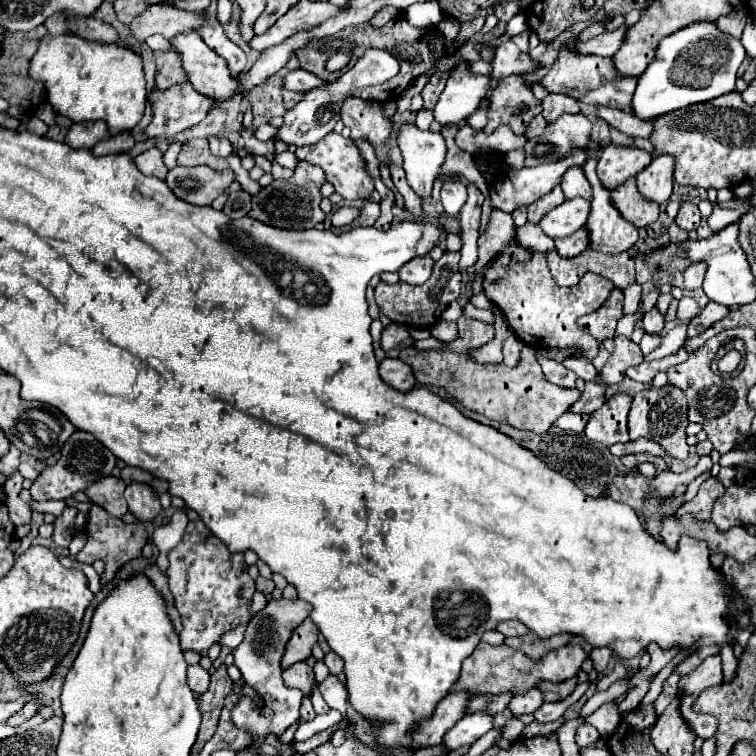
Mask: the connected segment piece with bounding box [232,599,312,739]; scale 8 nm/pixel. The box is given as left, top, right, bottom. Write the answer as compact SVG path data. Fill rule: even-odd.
M272 599L254 619L250 619L244 641L234 649L234 665L240 669L244 681L260 693L260 697L264 699L266 705L264 705L264 709L258 709L252 703L252 699L242 697L232 711L232 719L236 723L236 727L250 731L256 739L262 739L268 733L280 735L282 731L286 731L292 723L296 723L300 719L298 711L300 711L300 701L302 701L304 693L284 685L280 659L282 659L282 651L284 651L292 631L310 615L310 611L312 611L310 603L300 601L300 599L296 599L296 601Z

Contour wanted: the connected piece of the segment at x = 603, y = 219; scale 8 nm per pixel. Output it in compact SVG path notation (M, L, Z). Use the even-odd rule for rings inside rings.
M598 157L590 159L590 163L586 163L584 167L584 175L594 189L592 211L586 223L586 231L590 239L588 247L600 253L616 255L634 247L634 243L638 241L638 229L630 227L630 223L626 223L626 219L622 219L618 211L614 211L614 205L610 203L610 191L606 191L602 183L598 183L596 159Z

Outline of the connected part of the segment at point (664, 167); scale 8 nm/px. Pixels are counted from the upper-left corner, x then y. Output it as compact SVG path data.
M670 155L654 157L652 163L646 167L646 171L638 173L636 177L640 195L658 205L670 199L672 181L674 181L674 159L670 159Z

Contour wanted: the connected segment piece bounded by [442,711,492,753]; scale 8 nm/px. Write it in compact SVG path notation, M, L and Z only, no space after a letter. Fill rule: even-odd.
M472 713L462 717L442 739L442 745L446 751L456 751L460 747L470 747L474 741L478 741L484 733L492 729L492 717L488 713Z

